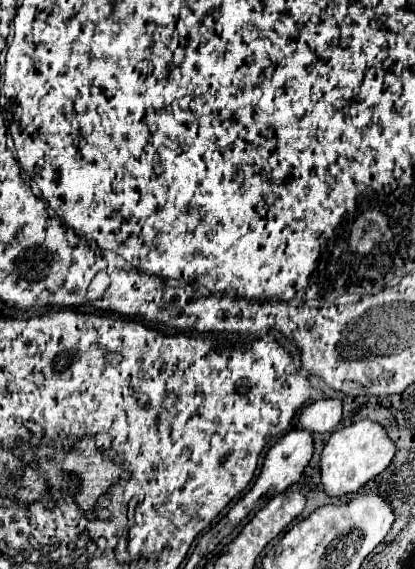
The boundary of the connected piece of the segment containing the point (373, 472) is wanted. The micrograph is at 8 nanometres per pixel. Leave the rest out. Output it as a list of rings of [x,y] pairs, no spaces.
[[[364,419],[348,427],[342,427],[340,431],[334,431],[320,455],[320,475],[322,475],[322,487],[326,495],[348,497],[356,493],[370,479],[374,479],[378,473],[382,473],[390,465],[394,453],[396,453],[394,443],[386,435],[386,431],[374,421]]]

